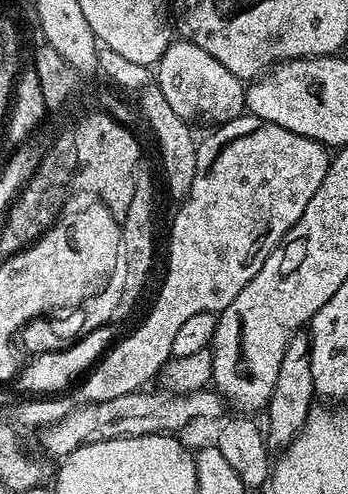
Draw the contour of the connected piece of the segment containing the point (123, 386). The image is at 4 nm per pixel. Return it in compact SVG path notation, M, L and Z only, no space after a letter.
M250 113L241 114L227 123L220 123L214 130L216 131L212 135L207 135L204 139L202 136L195 148L197 153L197 173L193 177L193 185L189 189L189 193L178 204L179 212L176 213L175 220L171 223L171 256L167 259L167 276L163 279L163 288L160 289L159 296L156 297L155 304L151 307L151 312L144 317L143 324L136 331L129 332L124 339L122 336L108 350L107 354L95 364L90 374L82 380L82 383L84 383L81 399L84 403L110 401L112 397L122 397L125 393L133 393L146 388L150 384L147 382L154 375L156 378L162 372L168 359L172 358L173 337L177 337L177 329L181 329L181 325L185 325L185 321L189 321L189 317L195 316L196 313L209 313L210 311L218 313L225 310L229 305L229 301L233 301L233 297L237 297L237 293L241 293L241 289L245 289L245 285L249 285L249 281L253 281L253 277L257 277L257 269L261 269L261 265L265 265L265 257L269 257L269 253L273 253L273 249L283 240L287 230L297 221L297 217L301 217L301 213L305 213L305 205L309 205L313 193L317 193L317 185L321 185L321 181L325 181L327 167L331 164L331 155L328 148L309 137L301 137L297 133L289 133L289 129L281 129L281 125L267 123L264 119L258 119L256 115Z

